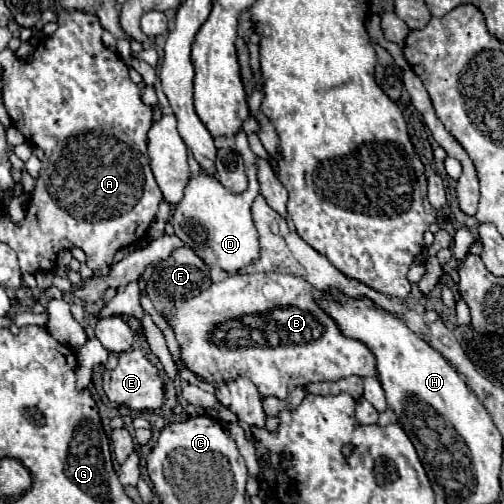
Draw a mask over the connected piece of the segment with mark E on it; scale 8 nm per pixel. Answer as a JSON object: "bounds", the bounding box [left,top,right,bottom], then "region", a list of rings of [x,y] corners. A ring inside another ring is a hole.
{"bounds":[103,348,163,410],"region":[[[131,348],[119,354],[119,364],[113,370],[103,372],[103,390],[111,402],[123,404],[131,410],[159,410],[163,406],[163,378],[159,376],[155,364],[141,348]]]}

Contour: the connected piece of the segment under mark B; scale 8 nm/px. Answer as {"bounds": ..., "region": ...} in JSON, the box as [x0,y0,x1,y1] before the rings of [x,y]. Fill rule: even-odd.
{"bounds":[161,272,377,400],"region":[[[255,272],[255,274],[233,274],[233,276],[227,276],[225,280],[221,282],[215,282],[211,284],[205,292],[201,292],[199,296],[195,298],[189,298],[181,304],[169,304],[161,310],[161,314],[167,318],[167,324],[173,328],[175,332],[175,338],[177,338],[177,344],[181,348],[181,358],[185,362],[185,366],[197,374],[199,378],[203,378],[205,382],[209,382],[209,378],[213,378],[215,384],[221,384],[221,382],[231,382],[235,378],[249,378],[257,390],[261,392],[263,398],[267,396],[275,396],[279,400],[285,400],[289,396],[289,392],[297,386],[305,386],[305,384],[311,384],[311,382],[335,382],[335,380],[341,380],[341,378],[347,378],[351,374],[355,376],[375,376],[377,370],[375,370],[375,358],[373,354],[369,352],[369,348],[363,344],[363,342],[357,342],[357,340],[351,340],[351,338],[345,338],[341,334],[341,330],[337,330],[337,324],[333,322],[333,318],[329,318],[315,302],[315,298],[321,298],[321,290],[313,288],[309,282],[305,282],[303,278],[297,278],[293,274],[275,274],[275,272]]]}

